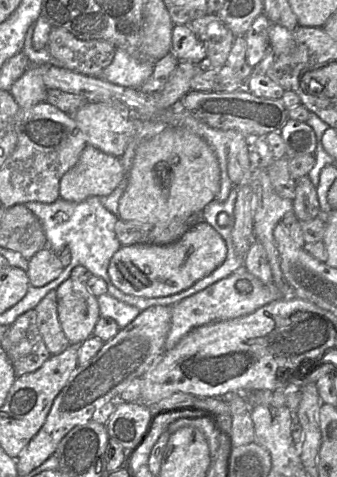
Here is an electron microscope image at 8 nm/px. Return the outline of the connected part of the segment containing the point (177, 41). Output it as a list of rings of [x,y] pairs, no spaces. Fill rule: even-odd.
[[[174,25],[171,52],[179,61],[189,61],[195,64],[207,62],[206,47],[189,25]]]

